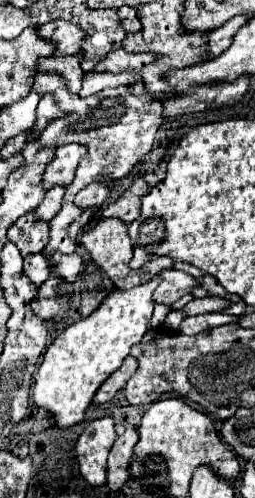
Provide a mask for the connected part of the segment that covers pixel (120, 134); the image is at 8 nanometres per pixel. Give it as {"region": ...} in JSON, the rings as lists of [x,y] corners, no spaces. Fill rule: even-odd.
{"region":[[[38,72],[34,76],[32,90],[40,96],[52,94],[58,108],[66,112],[66,116],[54,118],[46,124],[46,128],[40,132],[36,144],[40,148],[48,148],[48,146],[62,146],[62,144],[78,142],[78,144],[88,148],[86,156],[80,160],[74,180],[66,188],[62,210],[50,222],[50,242],[44,248],[46,256],[50,252],[56,252],[56,250],[70,254],[70,252],[76,250],[76,244],[68,238],[66,230],[68,230],[68,224],[82,214],[82,210],[74,206],[75,195],[86,184],[98,182],[104,176],[106,178],[116,178],[116,180],[124,178],[134,168],[134,164],[140,162],[152,150],[156,130],[160,128],[160,124],[164,120],[162,102],[152,102],[150,98],[132,96],[126,86],[104,88],[104,90],[96,92],[94,96],[82,98],[82,96],[74,94],[66,86],[64,76],[56,74],[56,72]]]}

